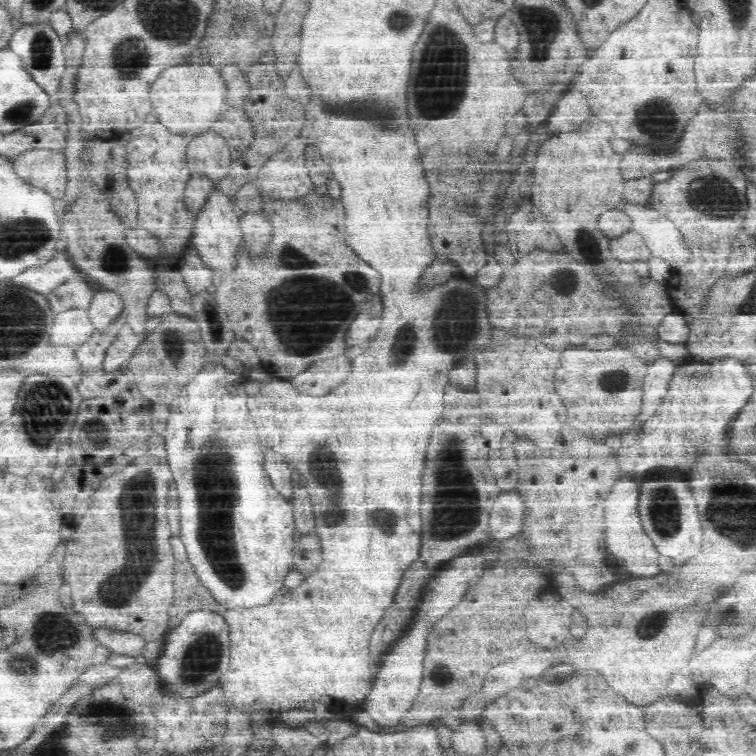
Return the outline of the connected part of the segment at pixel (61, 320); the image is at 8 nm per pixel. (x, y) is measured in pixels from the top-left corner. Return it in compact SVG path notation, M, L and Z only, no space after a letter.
M72 308L68 312L62 312L56 318L54 328L49 328L52 332L52 342L54 344L82 344L94 334L95 326L88 316L88 310Z

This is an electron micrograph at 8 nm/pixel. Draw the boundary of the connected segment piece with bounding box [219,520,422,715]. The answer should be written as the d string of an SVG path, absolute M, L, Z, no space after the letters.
M376 520L372 544L368 550L362 550L362 556L370 558L366 566L374 566L374 568L368 568L360 574L354 574L352 578L342 580L342 590L338 590L338 594L330 590L330 584L334 582L334 570L328 570L326 566L334 566L334 558L336 556L342 558L344 552L348 556L349 542L344 544L342 540L328 540L328 542L324 540L324 548L332 558L322 562L314 578L305 578L295 588L284 587L268 606L250 608L250 610L240 610L240 607L236 607L236 610L228 610L224 614L230 625L234 644L232 644L230 670L221 676L222 684L219 686L223 692L226 692L231 708L247 715L251 712L262 715L273 711L289 711L298 708L304 702L322 704L336 714L348 714L354 708L358 708L362 700L362 692L366 692L366 656L370 656L370 652L358 652L350 648L360 648L360 644L368 642L370 632L374 632L376 626L382 622L386 610L392 604L396 604L396 596L398 596L396 592L402 586L402 576L410 570L414 562L420 559L420 548L422 548L422 530L404 528L404 530L390 532L390 528L392 526L388 524L378 526Z

